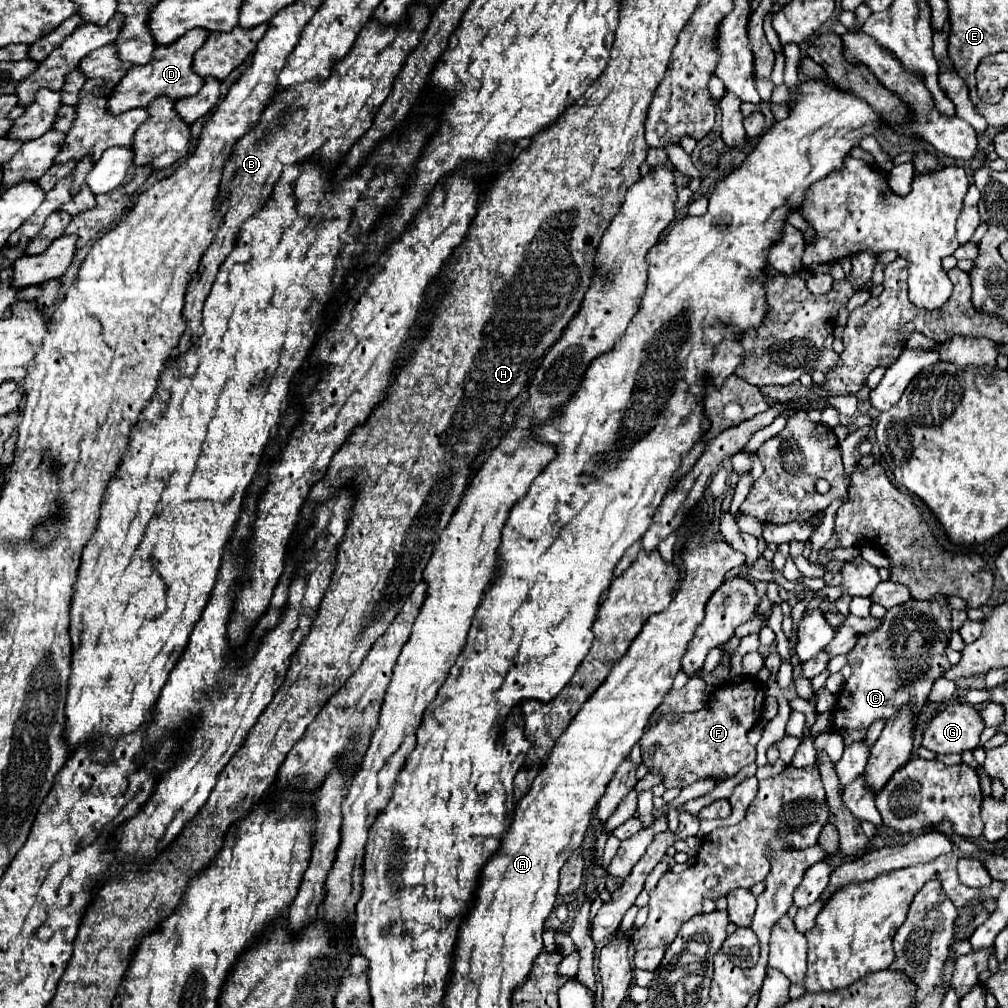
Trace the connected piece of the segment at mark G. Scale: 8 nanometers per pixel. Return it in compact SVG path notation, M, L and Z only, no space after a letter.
M954 703L930 721L922 745L934 753L974 751L980 743L982 731L984 721L980 711L966 703Z

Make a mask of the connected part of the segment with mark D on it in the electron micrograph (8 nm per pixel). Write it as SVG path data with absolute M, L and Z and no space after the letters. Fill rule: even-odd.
M196 27L196 29L188 31L184 37L176 39L174 43L170 43L166 47L156 47L154 55L152 55L154 61L150 61L148 65L136 65L116 85L114 93L108 97L110 113L118 115L118 113L124 113L128 109L146 107L158 95L168 95L172 99L182 99L182 97L188 97L188 95L196 95L198 89L204 85L204 77L194 73L194 69L192 69L192 55L204 45L206 35L210 35L210 31Z

